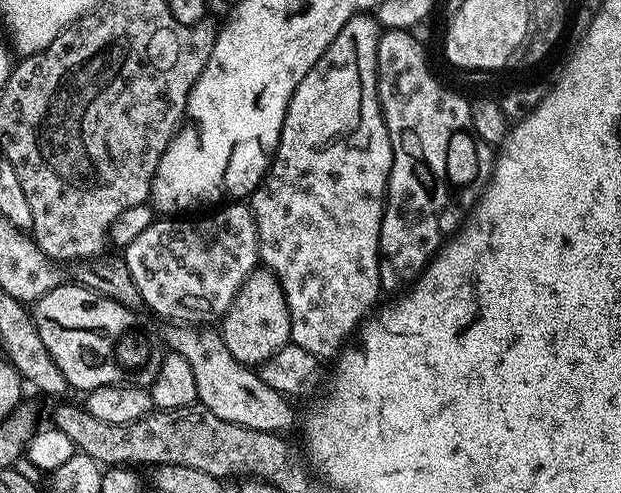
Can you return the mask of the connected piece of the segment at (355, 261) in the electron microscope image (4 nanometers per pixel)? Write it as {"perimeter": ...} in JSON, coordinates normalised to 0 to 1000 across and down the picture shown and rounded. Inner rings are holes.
{"perimeter":[[[601,32],[570,34],[548,71],[535,79],[502,144],[490,152],[461,219],[454,278],[448,284],[435,345],[399,408],[415,462],[420,535],[446,556],[461,594],[467,623],[467,692],[490,704],[490,712],[509,728],[536,726],[559,698],[557,682],[568,667],[572,673],[604,625],[602,609],[609,602],[609,487],[631,365],[623,335],[638,331],[636,296],[607,290],[599,298],[575,298],[568,290],[576,243],[576,158],[570,118],[572,97],[580,89],[570,67],[607,69],[610,59],[610,45]]]}

